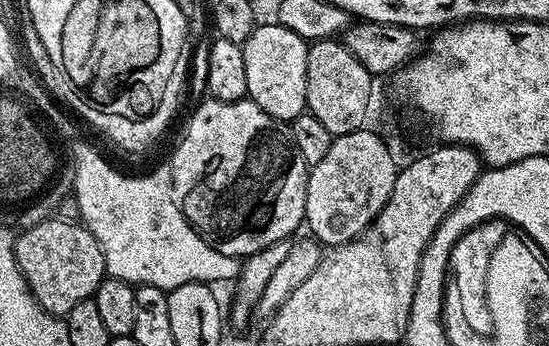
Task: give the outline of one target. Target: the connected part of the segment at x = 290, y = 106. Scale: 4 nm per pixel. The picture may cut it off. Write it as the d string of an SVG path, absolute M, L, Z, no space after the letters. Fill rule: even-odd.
M279 23L264 24L254 28L251 38L247 38L243 45L243 62L247 62L248 99L255 101L277 120L292 122L306 111L309 44L299 34Z

